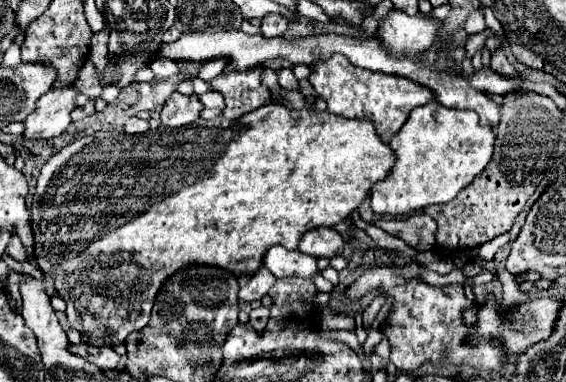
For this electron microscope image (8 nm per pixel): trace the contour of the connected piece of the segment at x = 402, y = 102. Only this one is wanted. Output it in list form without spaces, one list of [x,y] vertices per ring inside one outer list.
[[[335,53],[329,59],[319,59],[311,63],[309,69],[309,83],[315,95],[327,103],[329,113],[339,117],[371,119],[385,143],[389,143],[391,137],[403,127],[415,107],[435,101],[433,91],[427,91],[427,87],[423,87],[421,83],[397,75],[383,75],[369,69],[361,69],[341,53]]]

